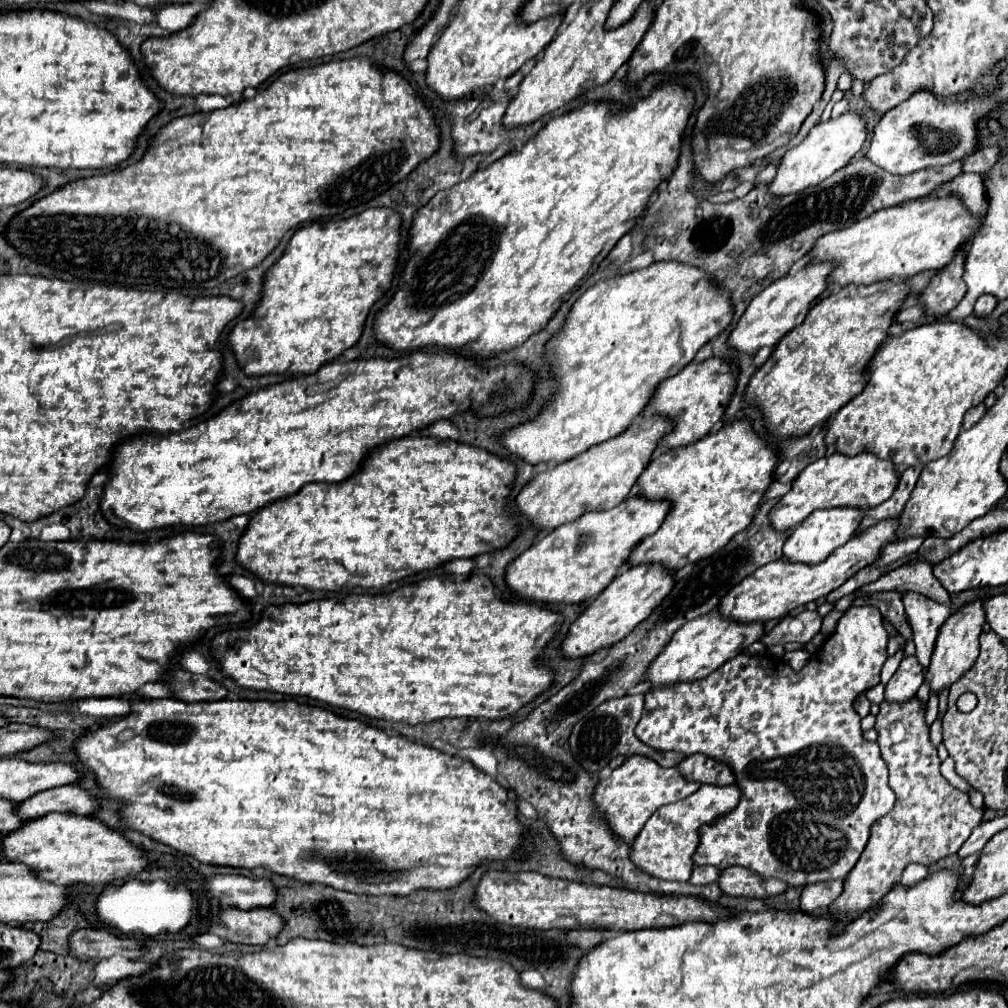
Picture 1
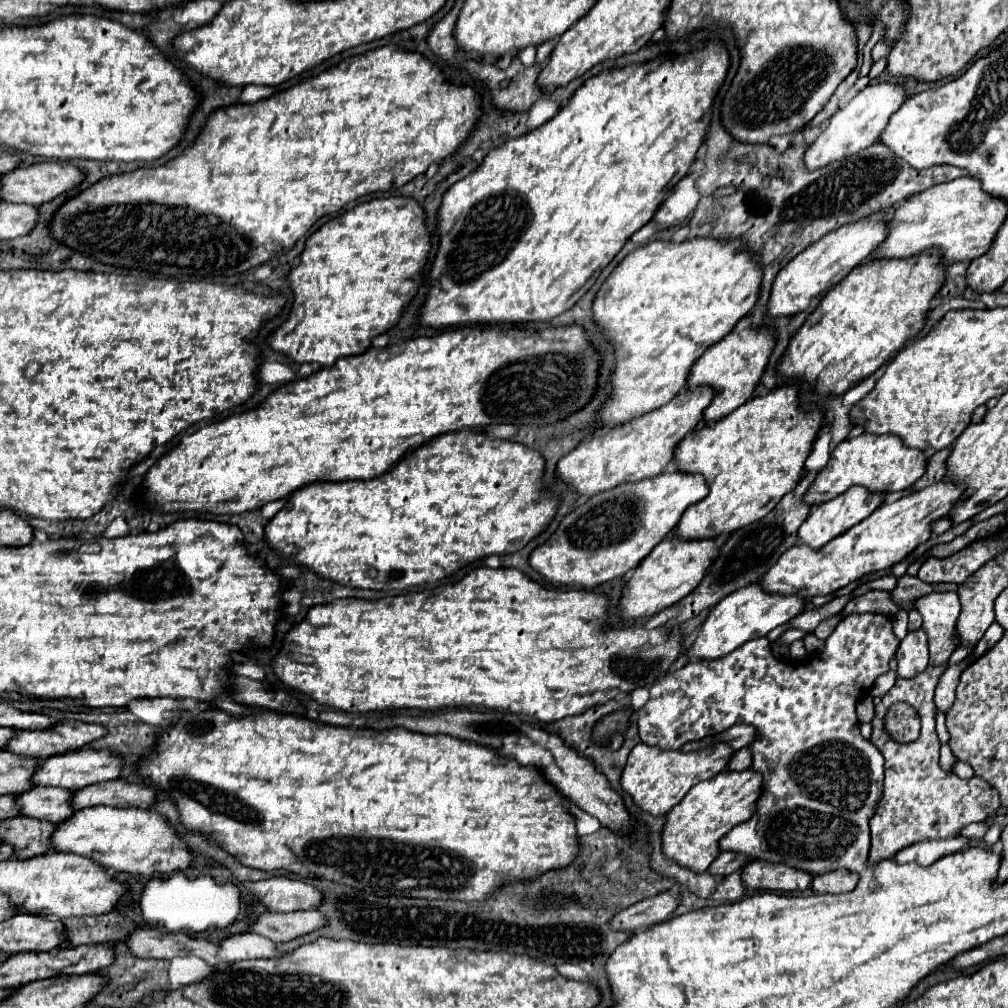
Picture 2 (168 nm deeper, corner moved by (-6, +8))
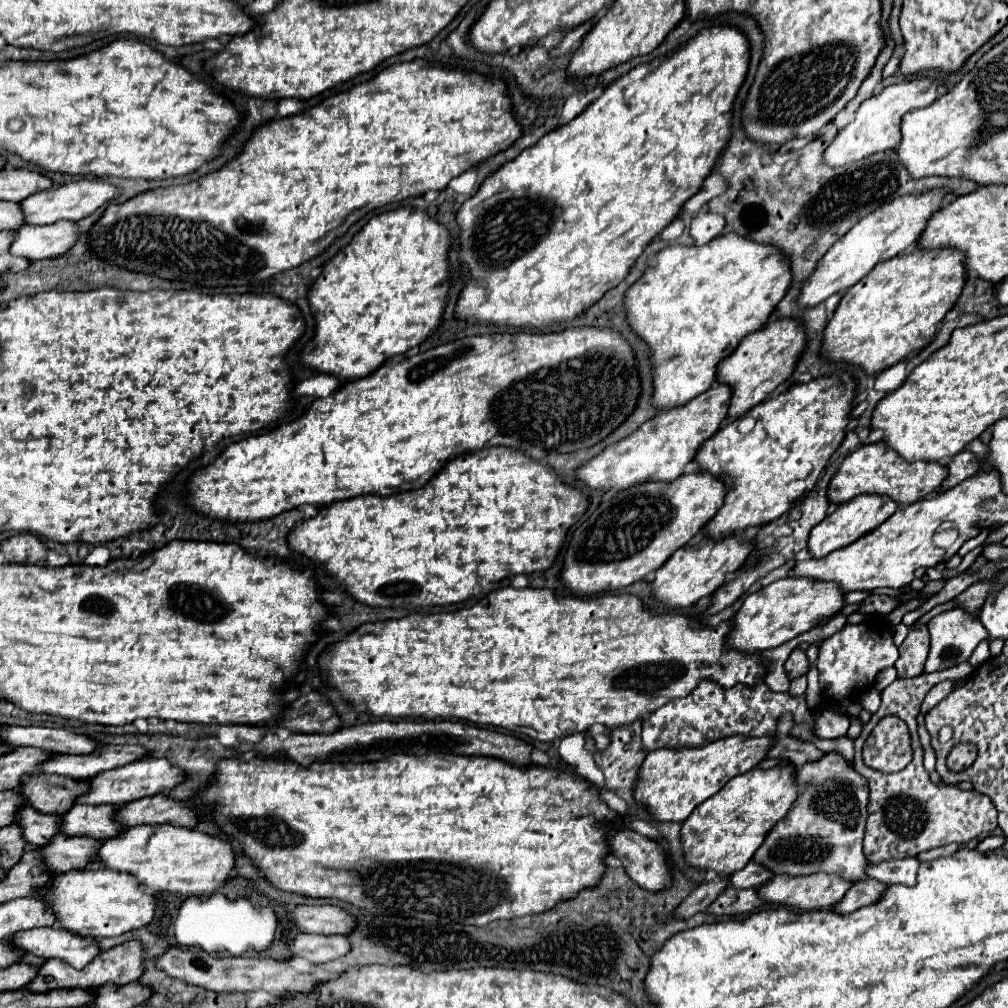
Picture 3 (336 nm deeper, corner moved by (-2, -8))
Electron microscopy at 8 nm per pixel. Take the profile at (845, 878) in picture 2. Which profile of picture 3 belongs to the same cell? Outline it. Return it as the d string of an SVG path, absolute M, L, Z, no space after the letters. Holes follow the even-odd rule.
M867 878L867 880L859 880L857 884L851 886L851 890L845 894L845 898L833 906L833 910L837 910L839 914L849 914L865 904L873 904L873 900L881 898L881 892L885 892L885 884Z

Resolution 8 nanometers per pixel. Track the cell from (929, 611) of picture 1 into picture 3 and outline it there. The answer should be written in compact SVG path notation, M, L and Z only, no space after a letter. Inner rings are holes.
M953 608L949 612L941 612L939 616L931 618L929 626L929 634L931 634L931 652L929 658L925 662L925 672L939 672L951 666L957 666L961 662L967 662L973 654L973 650L977 648L977 644L981 640L987 640L987 630L981 624L981 620L977 616L971 616L969 612L965 612L963 608Z

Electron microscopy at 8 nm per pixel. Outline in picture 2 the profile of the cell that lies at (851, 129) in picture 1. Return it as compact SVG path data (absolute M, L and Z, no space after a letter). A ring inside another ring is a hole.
M869 84L867 88L863 88L857 96L853 96L853 100L841 108L839 112L835 112L829 118L829 126L819 134L819 138L815 142L811 142L805 150L805 168L807 170L817 170L817 168L825 168L831 162L843 160L845 156L857 154L865 148L869 148L871 144L877 142L879 134L885 130L889 118L893 112L897 112L897 108L903 104L905 100L905 90L901 86L895 84Z

